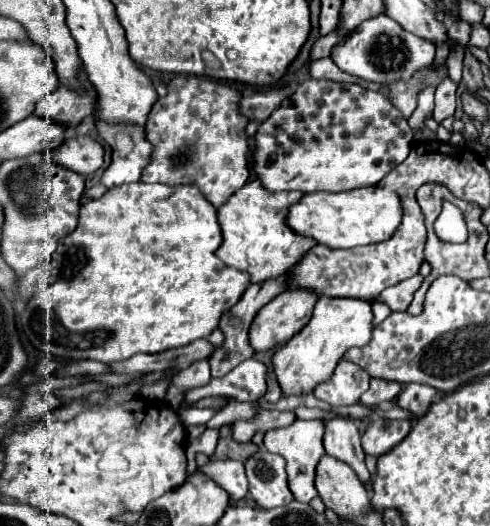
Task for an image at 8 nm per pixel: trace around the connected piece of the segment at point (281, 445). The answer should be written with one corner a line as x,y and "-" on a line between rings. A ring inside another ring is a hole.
297,419
289,427
271,429
263,437
263,447
267,451
273,451
273,453
279,453
285,457
289,489
291,489
293,497
301,503
309,503
313,497
317,497
317,489
313,487
313,475
315,475
317,459
321,459
321,455
325,453
321,439
323,439
323,421
301,421
301,419

